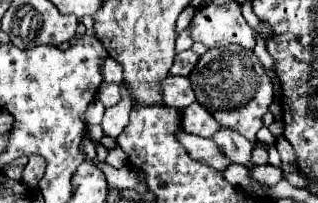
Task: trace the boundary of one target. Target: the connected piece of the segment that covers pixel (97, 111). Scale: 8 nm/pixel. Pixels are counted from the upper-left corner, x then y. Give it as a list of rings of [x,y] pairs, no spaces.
[[[98,99],[92,101],[90,107],[88,107],[88,111],[86,111],[86,123],[88,123],[88,125],[100,125],[104,111],[106,111],[106,109],[104,109],[104,105],[102,105]]]

